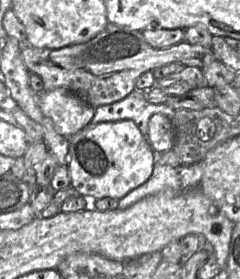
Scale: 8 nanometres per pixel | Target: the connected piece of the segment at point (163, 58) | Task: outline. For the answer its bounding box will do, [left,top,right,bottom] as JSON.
[21,22,217,108]

